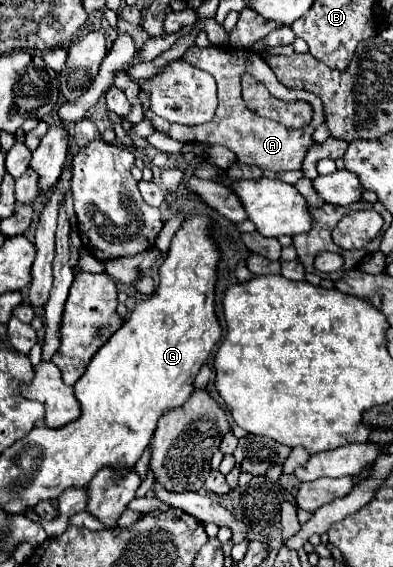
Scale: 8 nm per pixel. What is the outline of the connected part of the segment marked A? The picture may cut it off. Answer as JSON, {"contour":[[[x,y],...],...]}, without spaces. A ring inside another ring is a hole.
{"contour":[[[191,45],[181,59],[187,61],[187,63],[191,63],[191,65],[195,65],[197,69],[207,71],[209,75],[215,77],[215,81],[217,81],[217,97],[219,97],[217,113],[215,113],[215,117],[209,123],[195,125],[195,127],[179,125],[179,123],[169,123],[169,121],[161,119],[159,115],[155,115],[149,109],[149,93],[147,91],[141,91],[139,93],[139,103],[143,107],[143,119],[151,121],[151,125],[155,127],[155,131],[161,131],[161,133],[165,133],[171,139],[181,141],[181,143],[211,143],[211,145],[223,145],[223,147],[231,149],[237,155],[237,161],[239,163],[255,165],[261,171],[269,169],[269,171],[275,171],[277,173],[277,171],[301,169],[301,161],[303,161],[307,149],[313,145],[311,135],[323,123],[323,117],[325,117],[321,99],[313,97],[313,93],[285,89],[277,81],[275,73],[265,63],[265,59],[259,53],[251,51],[251,49],[235,49],[235,47],[229,47],[229,45],[227,47],[217,47],[217,45],[197,47],[197,45]],[[243,73],[251,73],[257,81],[261,81],[275,99],[281,99],[281,101],[307,101],[313,107],[313,119],[311,119],[311,123],[305,125],[305,127],[299,127],[299,129],[289,129],[289,127],[285,127],[285,125],[281,125],[277,121],[259,117],[253,111],[249,111],[245,107],[243,97],[241,97],[241,75]]]}

